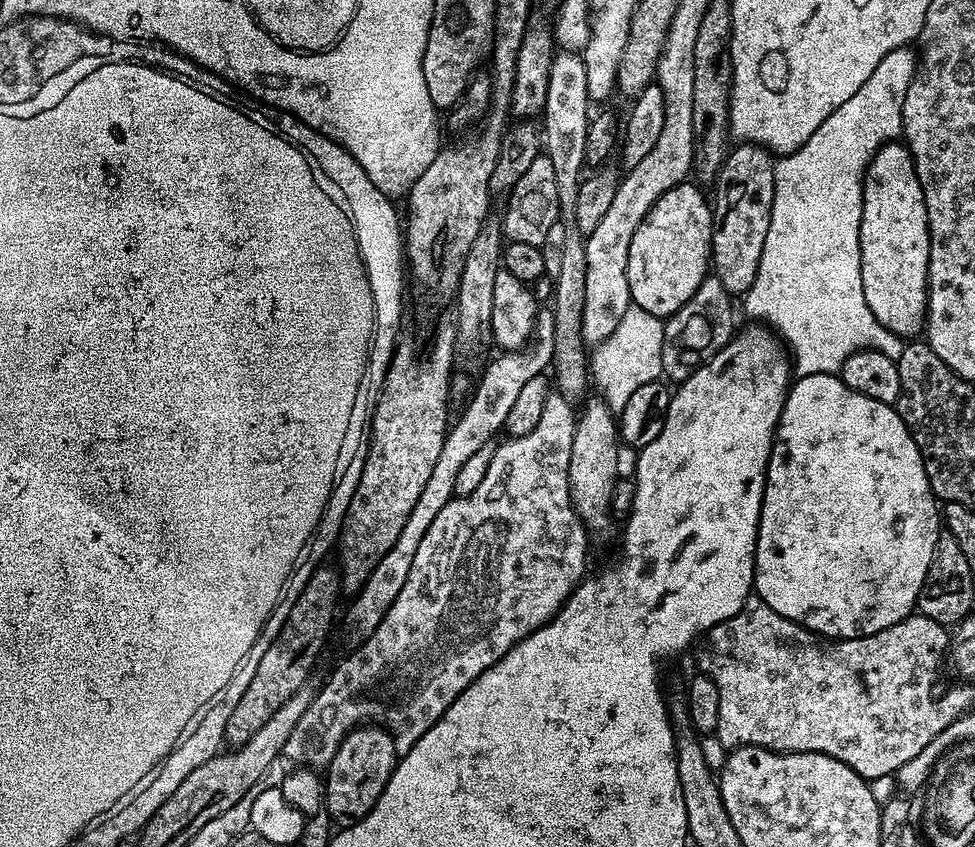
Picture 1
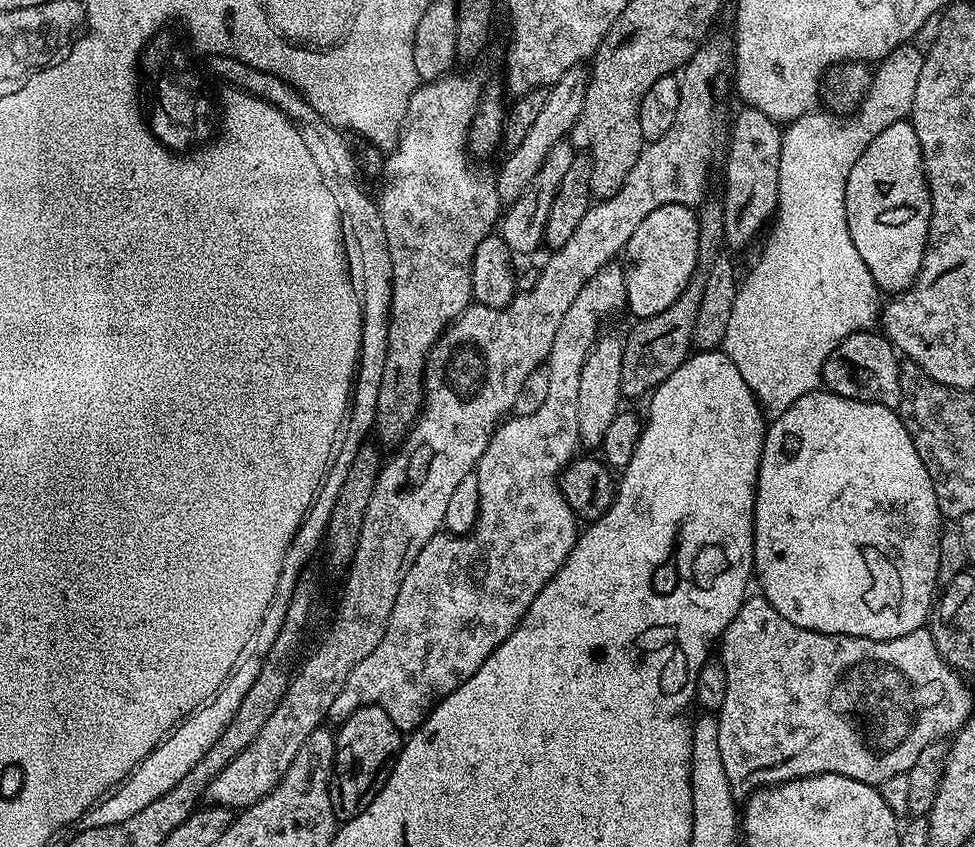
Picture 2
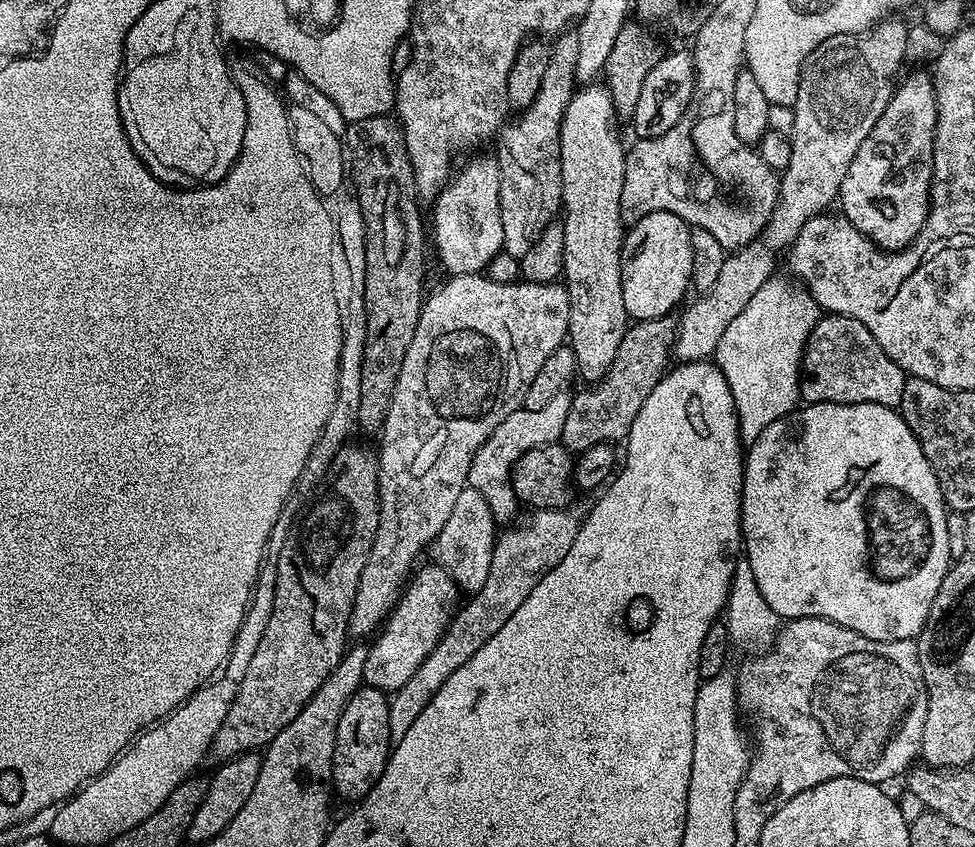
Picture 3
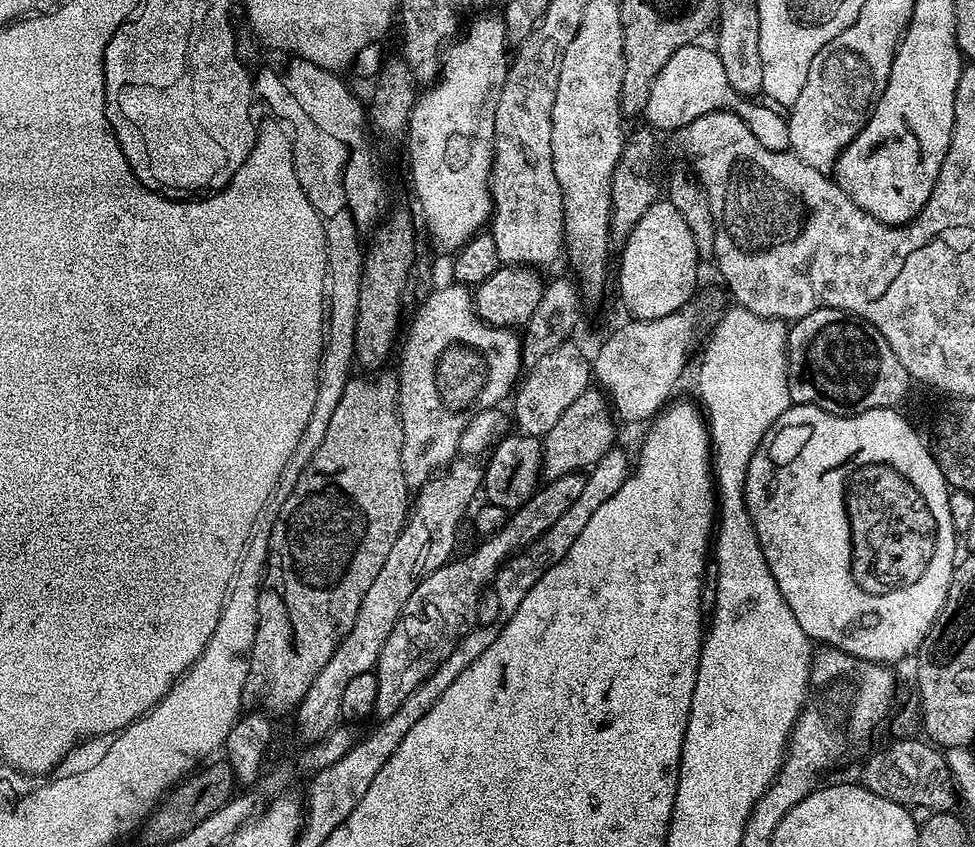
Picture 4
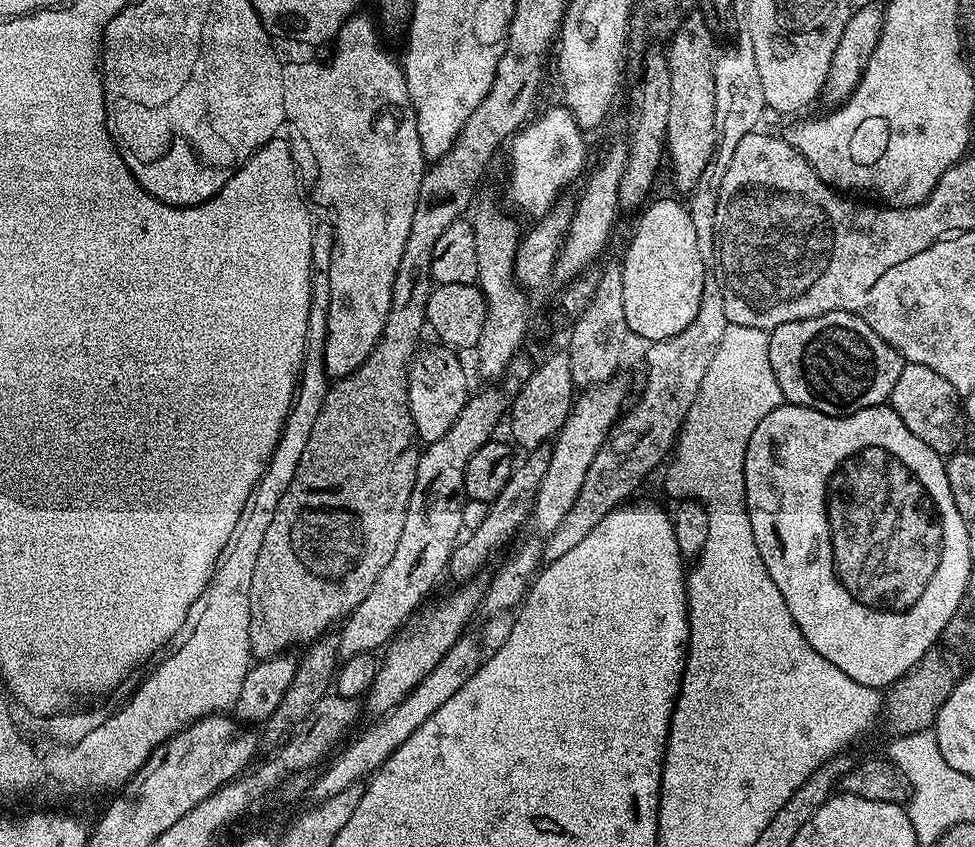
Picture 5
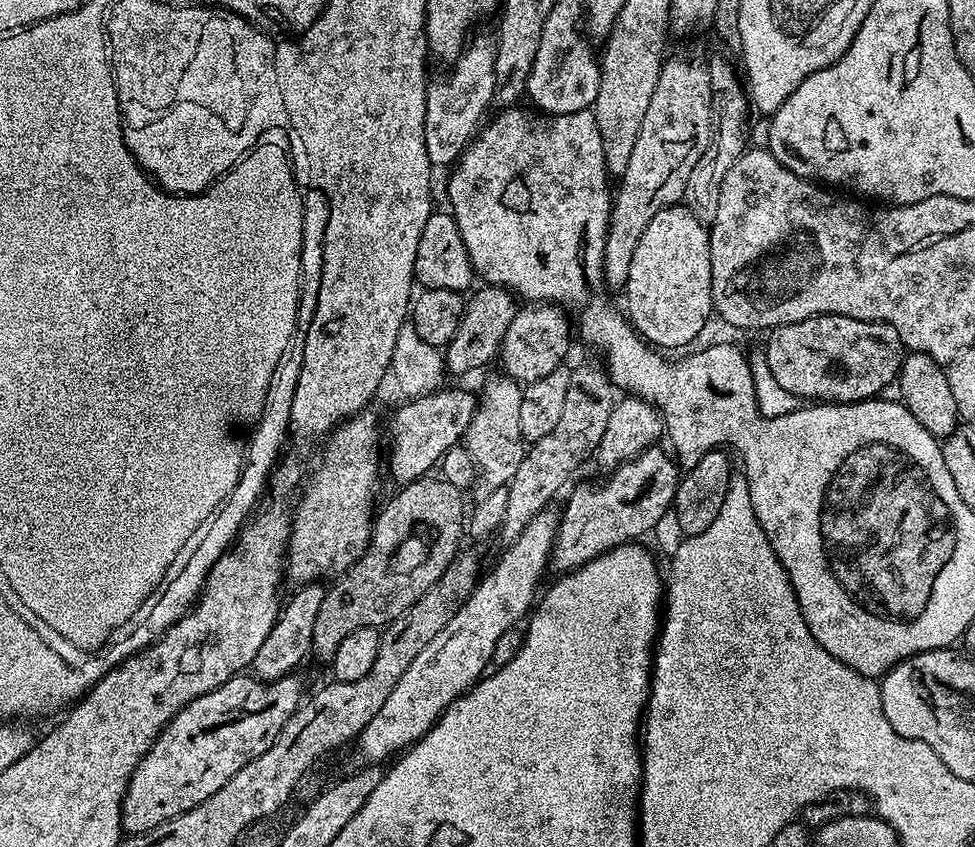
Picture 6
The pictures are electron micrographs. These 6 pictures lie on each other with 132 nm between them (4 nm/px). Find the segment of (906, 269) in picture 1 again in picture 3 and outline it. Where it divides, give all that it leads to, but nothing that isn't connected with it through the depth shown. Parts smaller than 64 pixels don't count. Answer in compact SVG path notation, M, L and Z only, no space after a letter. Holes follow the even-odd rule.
M927 71L906 76L899 81L874 130L866 134L866 142L858 146L838 197L842 215L886 252L899 252L911 244L926 222L932 194L936 91Z

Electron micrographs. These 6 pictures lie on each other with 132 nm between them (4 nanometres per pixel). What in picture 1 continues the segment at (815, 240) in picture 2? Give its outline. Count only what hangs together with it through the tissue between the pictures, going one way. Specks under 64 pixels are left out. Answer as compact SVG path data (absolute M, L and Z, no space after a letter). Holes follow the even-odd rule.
M911 47L890 50L882 62L878 62L874 74L862 82L861 88L854 94L854 98L842 102L810 138L798 150L781 155L776 160L774 170L774 206L770 210L770 230L766 230L766 246L762 246L762 258L758 262L758 274L754 274L754 286L745 292L742 297L744 312L749 316L749 321L759 322L774 330L775 335L786 345L790 353L790 363L797 377L809 376L810 374L836 374L839 373L841 366L850 358L850 354L861 352L862 350L878 350L886 354L886 358L898 361L902 358L902 350L906 343L905 337L894 334L870 314L870 306L866 306L866 294L862 294L862 258L860 257L860 223L862 222L862 202L864 201L864 176L868 173L868 164L874 158L874 154L884 145L893 143L901 135L904 127L902 118L902 102L906 98L906 90L910 90L910 82L916 73L918 56Z

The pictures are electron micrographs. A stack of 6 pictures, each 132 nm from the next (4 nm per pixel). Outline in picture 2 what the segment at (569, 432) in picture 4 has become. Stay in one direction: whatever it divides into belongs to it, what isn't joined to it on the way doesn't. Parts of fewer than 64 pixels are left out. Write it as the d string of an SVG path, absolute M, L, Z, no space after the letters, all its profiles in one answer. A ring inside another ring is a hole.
M705 199L697 209L699 222L698 257L695 258L693 273L686 289L682 290L679 298L671 303L666 310L652 315L648 319L639 319L628 336L623 341L622 386L623 397L636 398L651 393L666 378L670 376L689 357L692 350L694 322L697 320L697 310L705 293L707 279L710 278L711 267L715 259L725 247L725 218L724 205L721 199Z

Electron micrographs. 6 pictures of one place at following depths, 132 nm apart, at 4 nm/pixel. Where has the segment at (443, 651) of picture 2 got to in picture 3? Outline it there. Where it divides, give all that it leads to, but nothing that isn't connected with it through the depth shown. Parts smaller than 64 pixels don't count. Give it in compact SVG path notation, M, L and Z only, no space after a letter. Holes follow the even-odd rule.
M563 391L554 394L554 398L550 398L549 404L542 406L542 410L530 412L521 406L517 412L510 414L510 418L506 418L506 422L498 425L494 434L490 434L490 438L486 438L484 445L474 454L468 471L468 487L478 490L478 494L486 498L497 521L511 521L511 516L518 509L518 501L512 489L512 467L518 458L522 458L522 454L543 444L555 444L561 439L571 402L572 396ZM429 566L420 573L417 571L403 589L378 635L371 641L373 644L368 648L364 684L386 694L396 693L400 687L406 685L410 676L443 638L449 621L458 608L456 596L458 597L458 587L446 570Z

